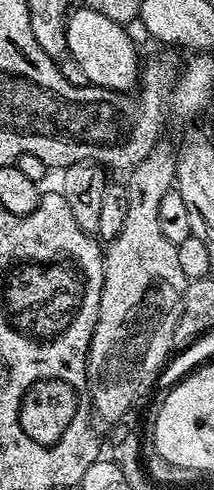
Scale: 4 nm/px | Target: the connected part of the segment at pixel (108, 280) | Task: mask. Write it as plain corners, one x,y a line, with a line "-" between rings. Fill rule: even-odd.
161,141
150,149
146,161
140,161
126,175
126,225
103,248
104,284
102,301
98,305
98,325
94,325
94,337
88,350
88,396
92,398
92,410
97,420
105,419
108,425
115,425
155,382
157,375
164,370
173,352
172,337
178,325
180,311
184,308
184,290
189,279
182,273
178,262
178,249
175,243
166,241
158,221
158,208
162,196
173,190
176,181
176,154

